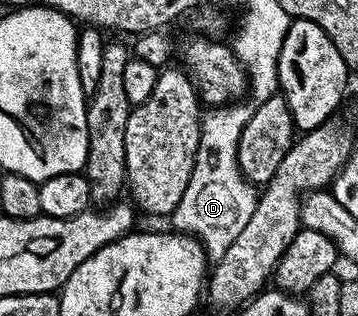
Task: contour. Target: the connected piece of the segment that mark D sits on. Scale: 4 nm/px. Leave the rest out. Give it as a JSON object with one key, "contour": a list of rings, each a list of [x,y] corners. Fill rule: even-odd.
{"contour":[[[238,100],[227,106],[210,109],[201,120],[201,139],[195,156],[194,170],[183,198],[173,210],[171,221],[174,231],[190,235],[200,241],[205,257],[216,260],[231,248],[239,232],[247,228],[251,212],[255,212],[258,191],[237,167],[239,136],[253,115],[253,106]]]}

